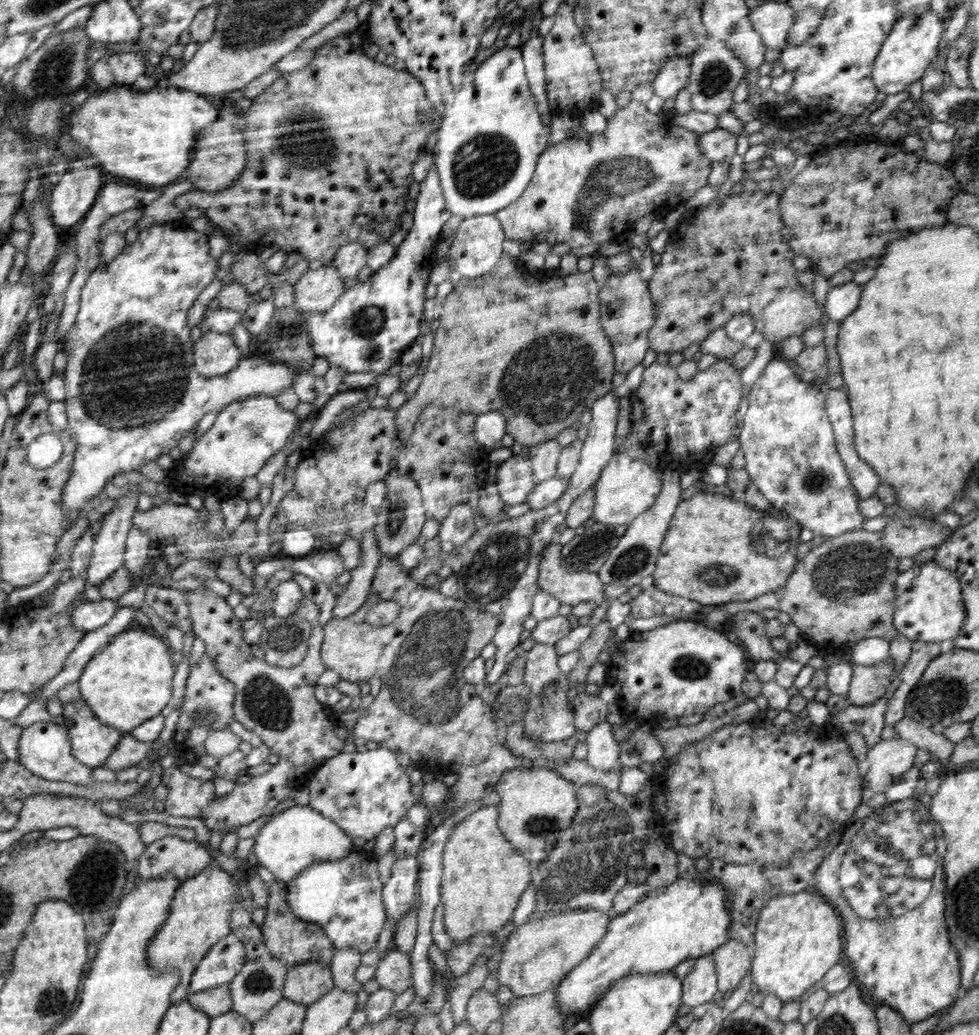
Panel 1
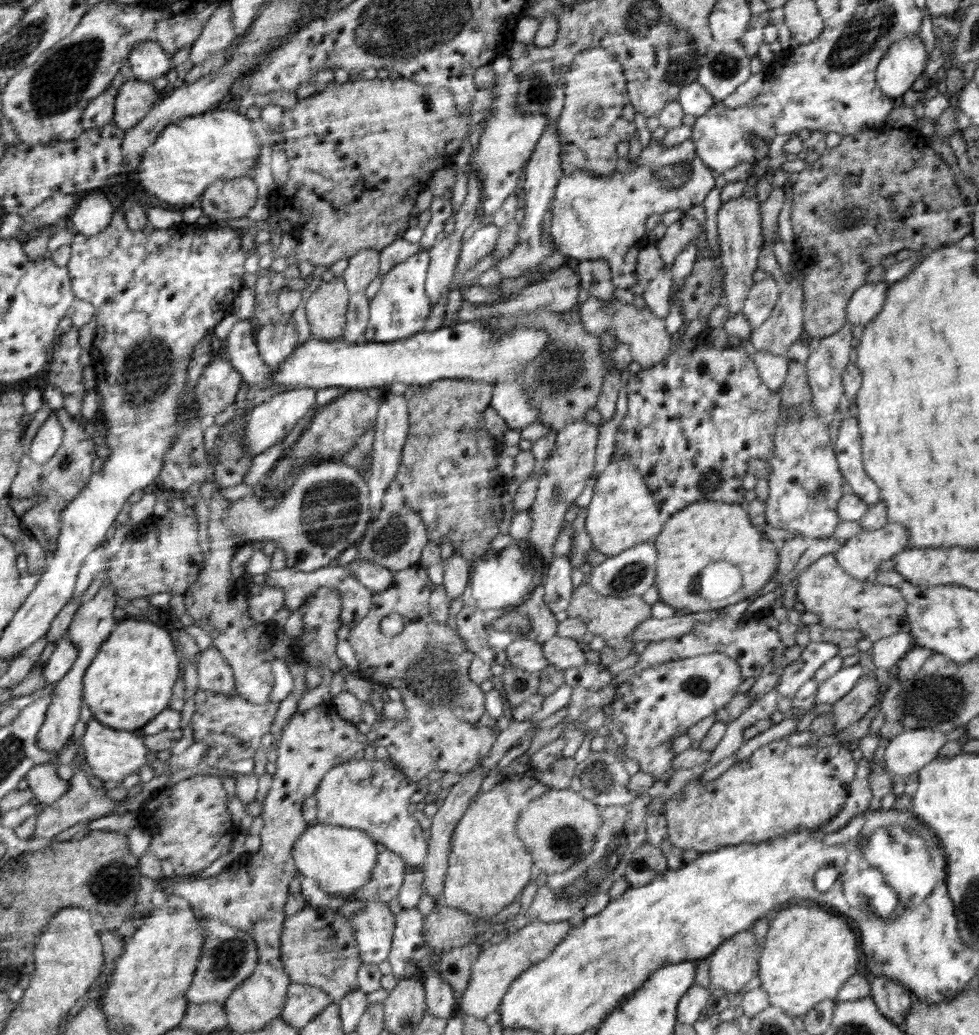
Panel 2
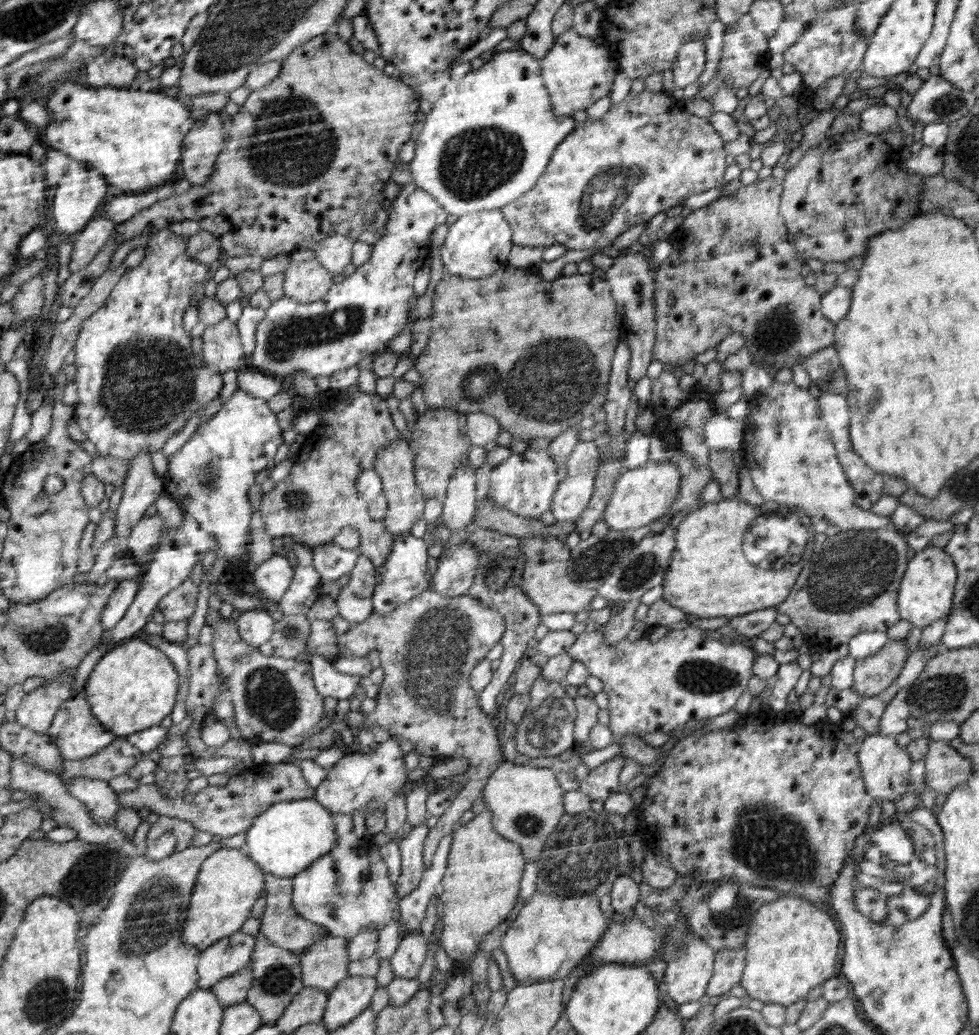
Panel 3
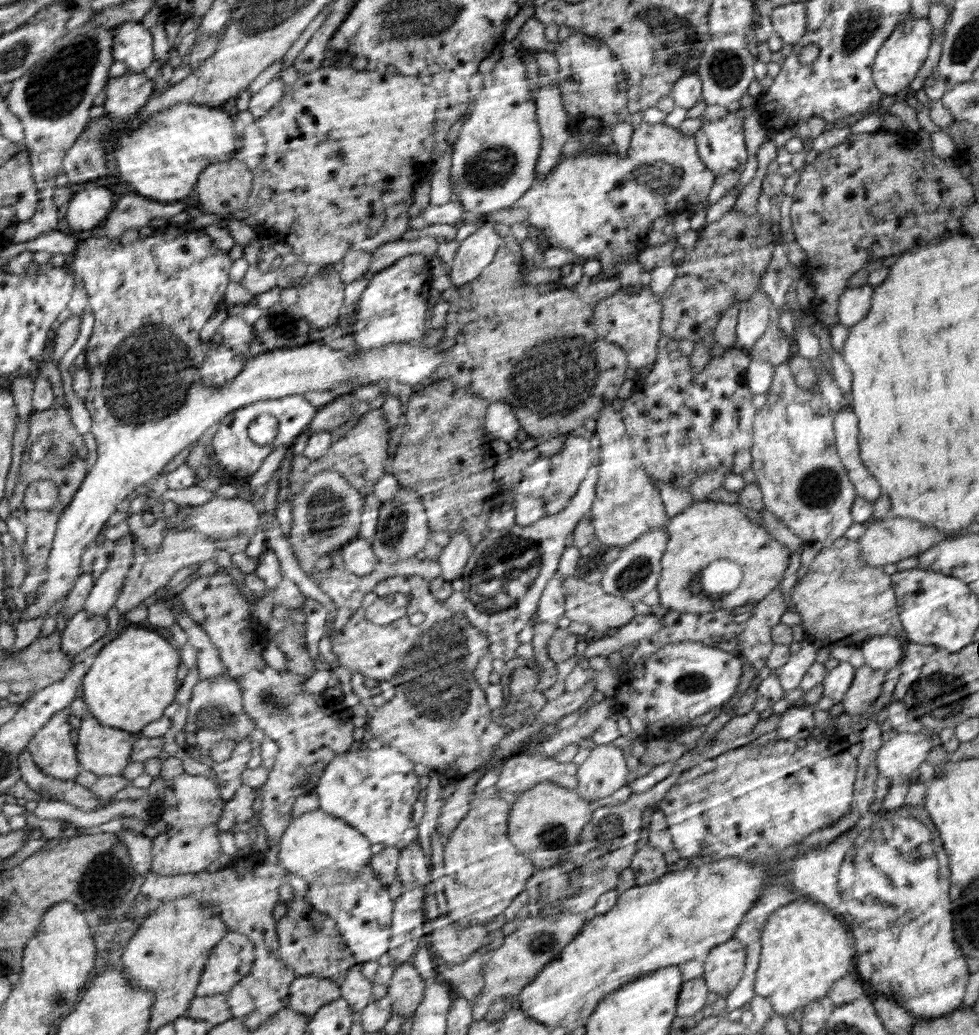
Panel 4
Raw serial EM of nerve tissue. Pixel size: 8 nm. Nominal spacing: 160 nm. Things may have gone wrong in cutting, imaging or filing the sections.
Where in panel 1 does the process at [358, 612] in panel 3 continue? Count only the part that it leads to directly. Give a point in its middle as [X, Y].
[354, 598]

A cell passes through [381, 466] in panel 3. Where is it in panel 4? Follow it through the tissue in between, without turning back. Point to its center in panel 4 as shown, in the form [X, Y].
[402, 531]

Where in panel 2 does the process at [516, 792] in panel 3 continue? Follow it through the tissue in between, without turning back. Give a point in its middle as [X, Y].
[560, 828]

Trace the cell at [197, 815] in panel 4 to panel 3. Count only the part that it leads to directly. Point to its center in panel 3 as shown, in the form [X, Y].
[168, 836]

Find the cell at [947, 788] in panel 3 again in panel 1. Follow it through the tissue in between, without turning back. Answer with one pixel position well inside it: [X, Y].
[938, 744]

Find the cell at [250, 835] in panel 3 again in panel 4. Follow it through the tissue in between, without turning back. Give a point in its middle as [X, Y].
[315, 842]

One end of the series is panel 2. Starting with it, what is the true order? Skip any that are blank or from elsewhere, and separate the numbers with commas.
2, 4, 1, 3

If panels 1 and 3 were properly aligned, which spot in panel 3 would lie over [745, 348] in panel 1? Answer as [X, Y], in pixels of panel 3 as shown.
[750, 352]

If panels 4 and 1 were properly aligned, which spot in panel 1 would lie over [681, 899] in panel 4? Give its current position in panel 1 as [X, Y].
[689, 896]

